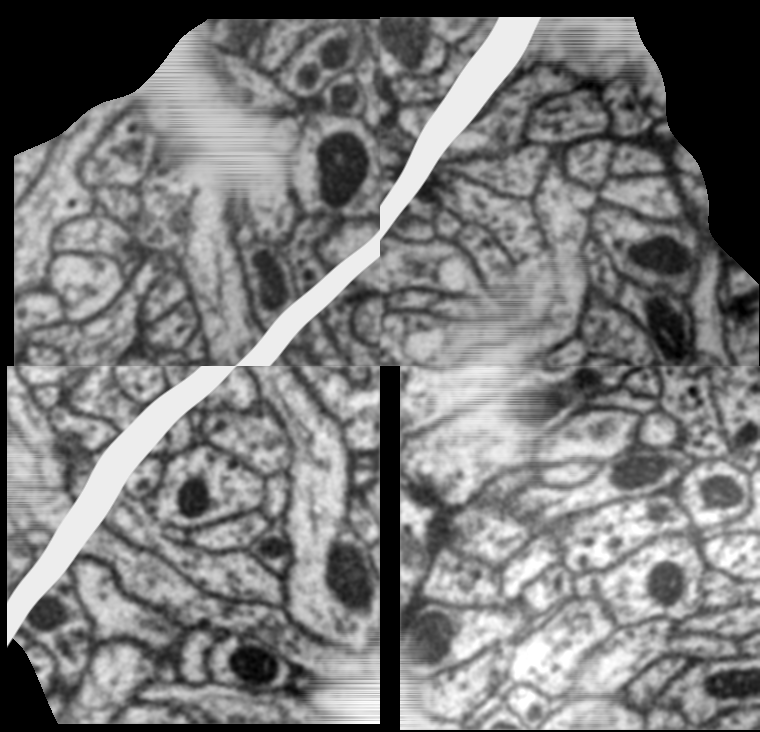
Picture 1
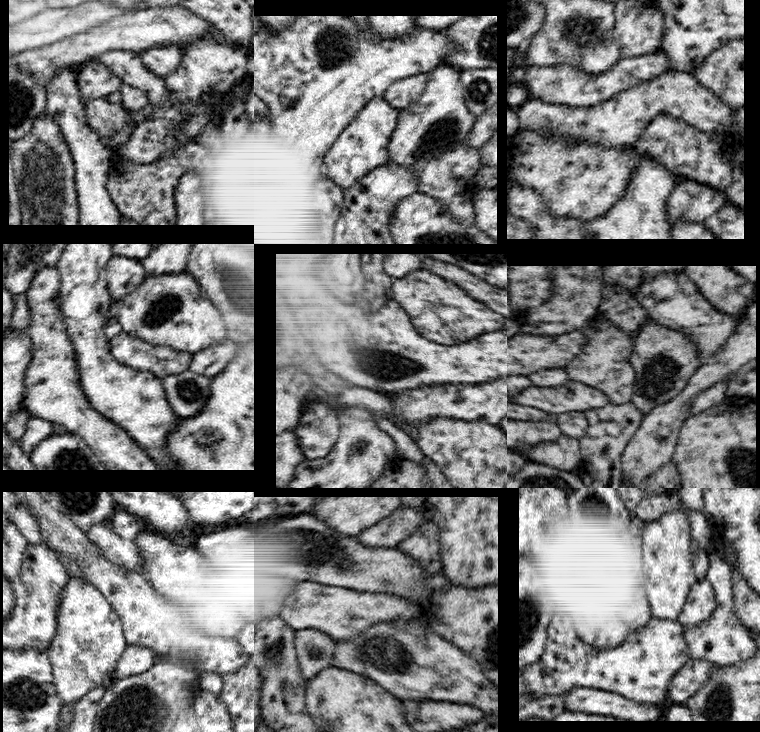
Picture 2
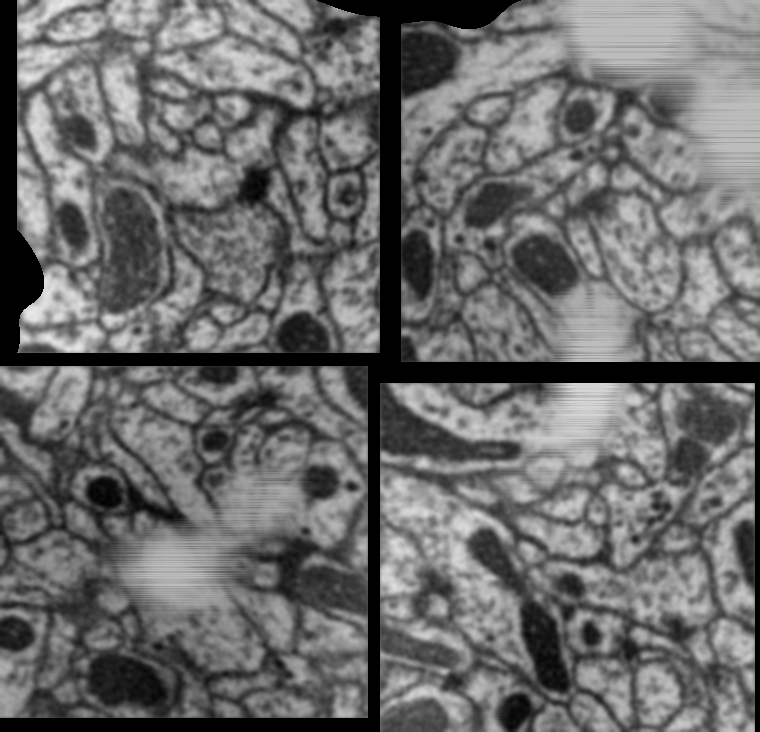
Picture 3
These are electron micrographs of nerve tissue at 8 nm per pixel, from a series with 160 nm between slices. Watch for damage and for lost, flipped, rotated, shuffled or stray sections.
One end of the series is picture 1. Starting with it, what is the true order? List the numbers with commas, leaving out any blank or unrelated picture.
1, 2, 3

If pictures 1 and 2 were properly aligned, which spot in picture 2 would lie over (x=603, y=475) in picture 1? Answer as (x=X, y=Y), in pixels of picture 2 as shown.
(x=514, y=478)

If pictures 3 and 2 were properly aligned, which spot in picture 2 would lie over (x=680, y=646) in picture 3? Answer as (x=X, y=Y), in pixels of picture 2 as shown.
(x=679, y=506)

